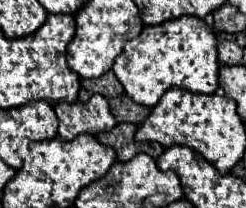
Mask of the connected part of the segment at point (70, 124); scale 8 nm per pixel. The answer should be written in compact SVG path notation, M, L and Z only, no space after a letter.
M101 95L91 97L87 103L57 103L55 113L59 117L59 139L61 141L71 141L81 133L97 135L103 131L111 131L117 121L109 111L107 99Z

